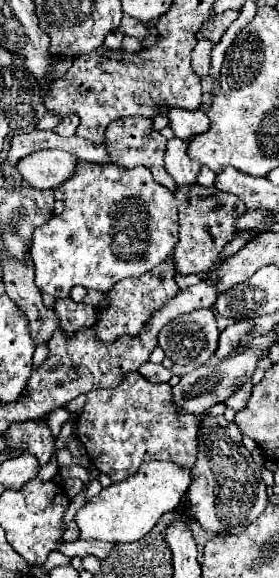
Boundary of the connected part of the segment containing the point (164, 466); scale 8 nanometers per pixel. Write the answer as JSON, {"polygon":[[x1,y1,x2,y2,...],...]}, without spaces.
{"polygon":[[169,461,143,463,137,475,105,487,97,497,87,499,85,507,79,509,75,521,79,525,81,539,99,539,111,543,129,543,145,537,155,523,169,511,177,511,183,495,193,481,191,467,181,467]]}

